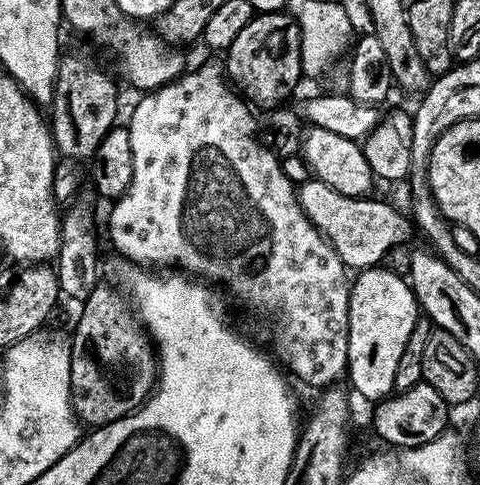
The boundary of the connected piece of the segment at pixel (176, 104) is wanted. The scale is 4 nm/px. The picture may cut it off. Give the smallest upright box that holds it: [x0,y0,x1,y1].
[110,66,351,388]

